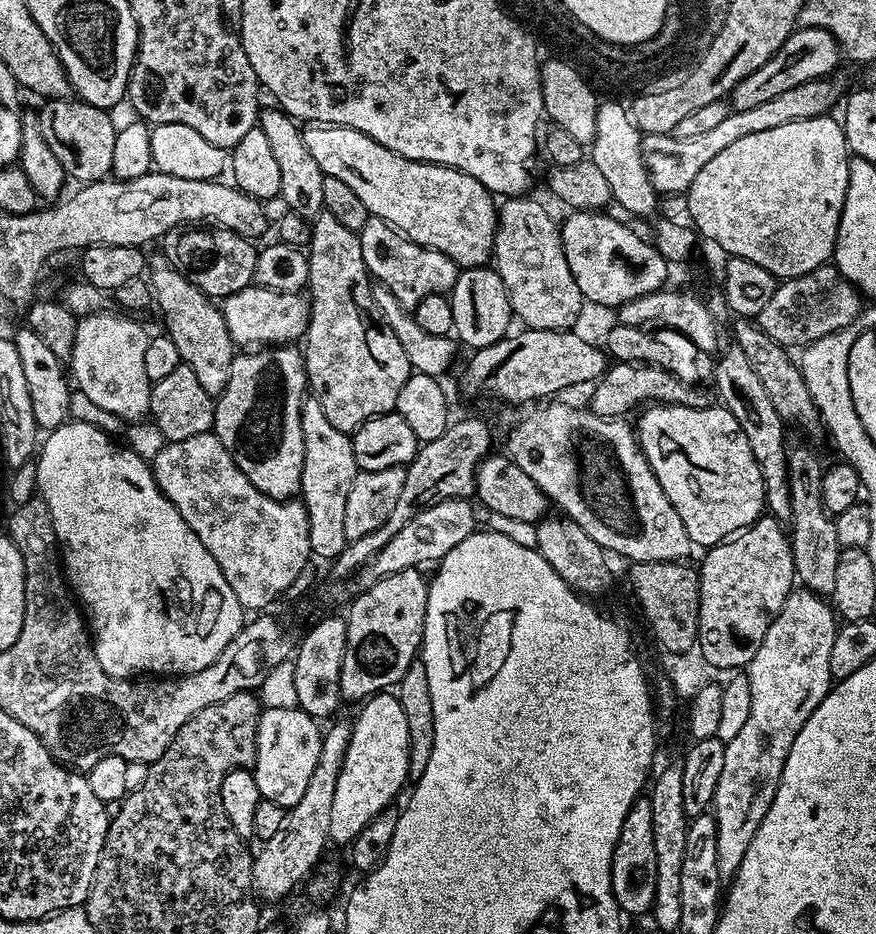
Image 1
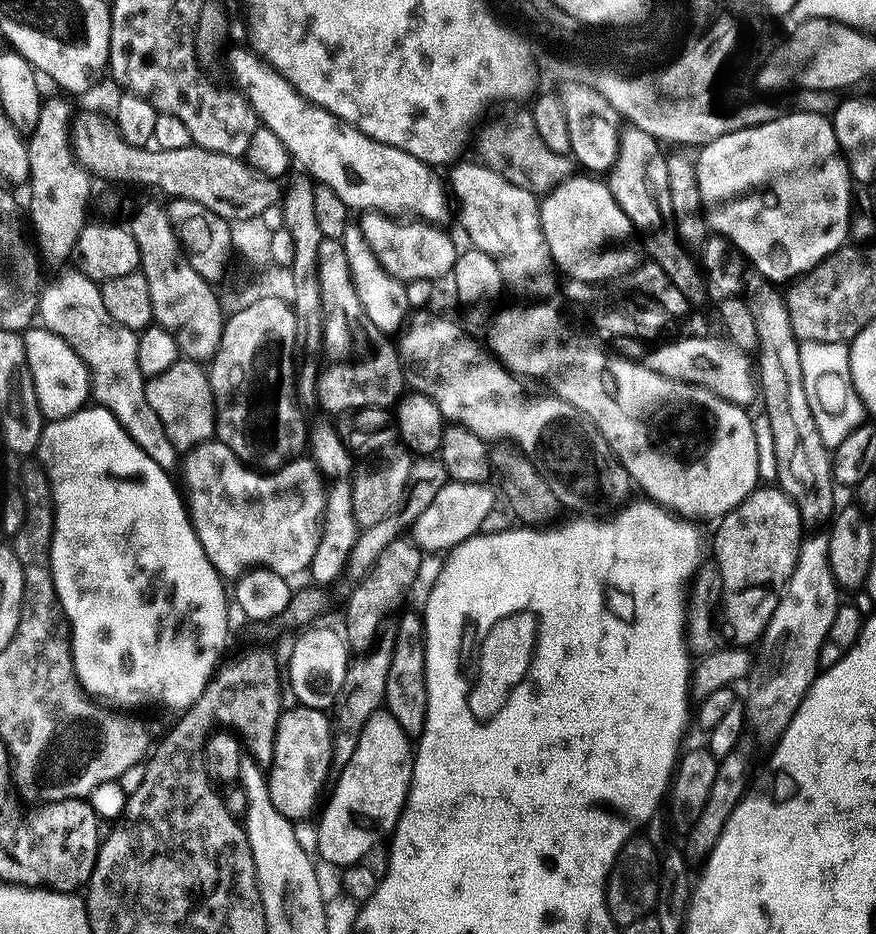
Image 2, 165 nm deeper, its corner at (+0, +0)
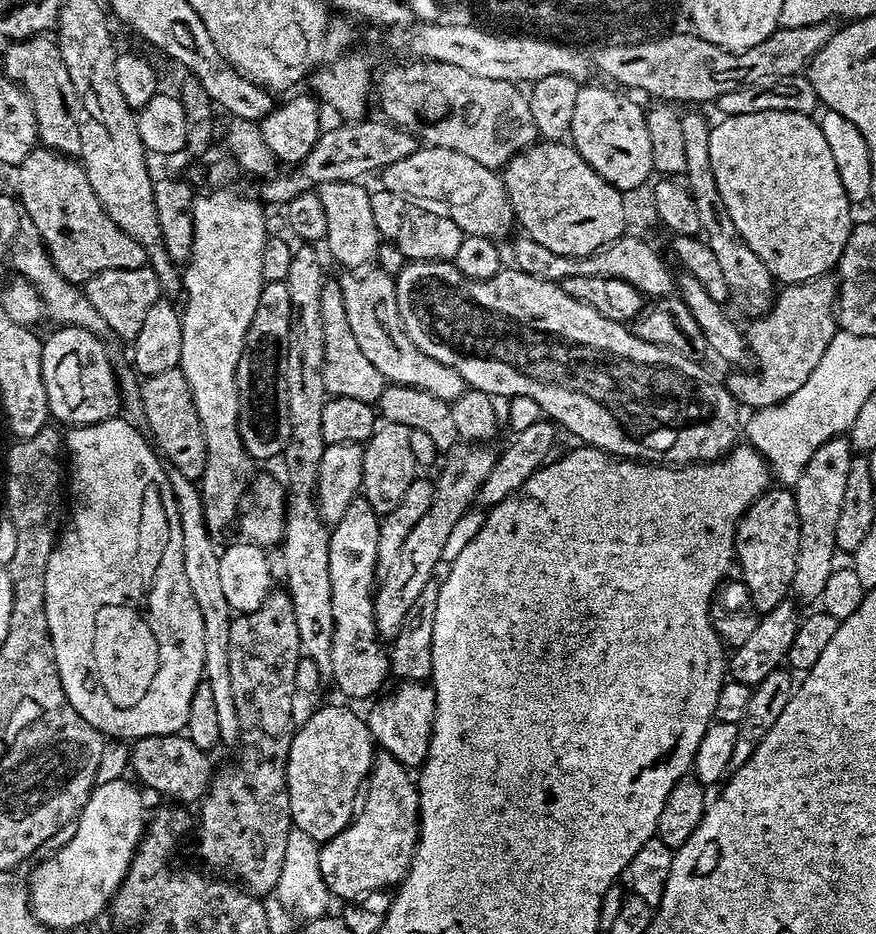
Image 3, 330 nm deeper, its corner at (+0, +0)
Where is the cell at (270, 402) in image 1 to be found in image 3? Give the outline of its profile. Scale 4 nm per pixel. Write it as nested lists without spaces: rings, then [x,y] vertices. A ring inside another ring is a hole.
[[[284,282],[264,284],[260,289],[254,318],[244,335],[244,349],[236,367],[238,422],[236,429],[242,446],[253,461],[279,457],[290,438],[288,386],[290,375],[290,337],[294,332],[294,313],[290,290]]]

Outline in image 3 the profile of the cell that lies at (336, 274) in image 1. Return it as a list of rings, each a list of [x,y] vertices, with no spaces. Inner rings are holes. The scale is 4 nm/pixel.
[[[332,278],[325,279],[322,286],[322,338],[326,338],[326,358],[322,366],[322,378],[326,382],[329,397],[354,398],[357,402],[375,405],[386,387],[384,375],[374,367],[374,362],[362,354],[350,322],[346,322],[346,302],[342,298],[339,283]]]

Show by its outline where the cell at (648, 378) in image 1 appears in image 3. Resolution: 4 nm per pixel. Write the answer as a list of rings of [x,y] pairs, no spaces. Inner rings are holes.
[[[835,275],[816,276],[813,280],[803,280],[800,284],[786,284],[779,289],[771,312],[763,318],[751,321],[752,329],[746,335],[751,355],[760,363],[757,376],[747,376],[744,370],[736,370],[726,380],[728,393],[737,405],[744,404],[751,410],[769,408],[781,404],[794,390],[802,387],[802,382],[814,374],[814,366],[822,362],[826,346],[836,337],[836,293],[838,280]]]

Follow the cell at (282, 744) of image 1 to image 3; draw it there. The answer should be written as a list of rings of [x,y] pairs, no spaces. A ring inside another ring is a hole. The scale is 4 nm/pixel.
[[[328,704],[325,708],[317,707],[312,717],[293,731],[288,747],[286,786],[292,827],[305,833],[318,845],[324,844],[330,838],[334,838],[334,834],[341,832],[345,824],[352,821],[352,813],[357,807],[362,785],[372,768],[373,755],[374,741],[363,715],[355,716],[350,709],[339,708],[336,704]]]

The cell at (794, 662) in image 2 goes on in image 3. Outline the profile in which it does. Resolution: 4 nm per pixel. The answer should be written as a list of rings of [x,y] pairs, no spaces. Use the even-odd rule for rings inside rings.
[[[843,435],[835,436],[833,440],[828,440],[813,454],[810,462],[804,468],[802,478],[798,478],[794,486],[800,533],[798,534],[798,558],[792,579],[791,595],[797,601],[819,601],[823,594],[823,587],[829,581],[833,569],[837,567],[838,513],[842,511],[842,494],[846,490],[846,478],[850,474],[853,459],[854,449],[851,440]]]

